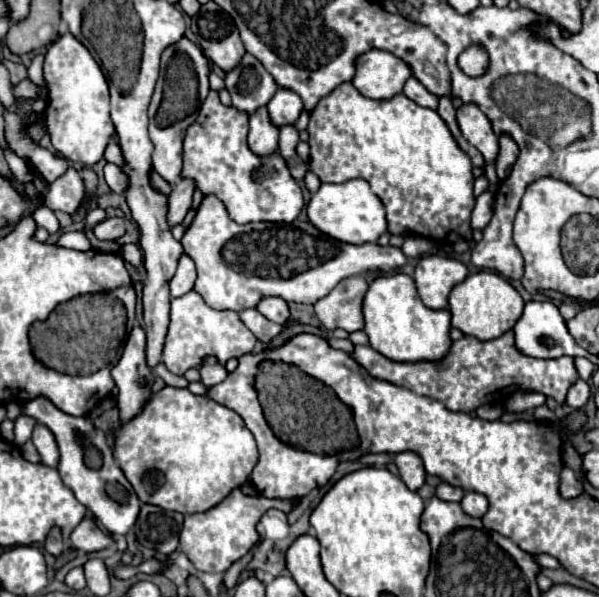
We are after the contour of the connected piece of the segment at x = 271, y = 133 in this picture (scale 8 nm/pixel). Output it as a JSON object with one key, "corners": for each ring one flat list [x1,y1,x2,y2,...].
{"corners":[[266,106,258,108,250,116,250,134,248,134,248,144,254,154,270,154,278,146,278,126,270,122]]}

